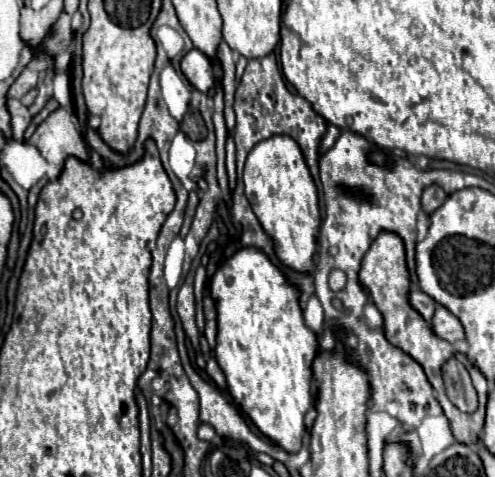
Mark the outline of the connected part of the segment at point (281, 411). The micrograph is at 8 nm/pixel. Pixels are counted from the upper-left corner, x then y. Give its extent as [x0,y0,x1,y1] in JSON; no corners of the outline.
[212,248,318,452]

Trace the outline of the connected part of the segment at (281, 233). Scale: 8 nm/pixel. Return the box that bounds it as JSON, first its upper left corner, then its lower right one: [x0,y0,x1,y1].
[242,134,320,272]

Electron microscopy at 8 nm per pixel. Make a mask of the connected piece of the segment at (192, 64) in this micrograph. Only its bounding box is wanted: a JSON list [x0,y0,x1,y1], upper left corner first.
[182,50,214,94]

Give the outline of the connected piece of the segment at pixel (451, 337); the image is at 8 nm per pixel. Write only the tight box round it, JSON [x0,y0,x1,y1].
[432,306,464,344]

